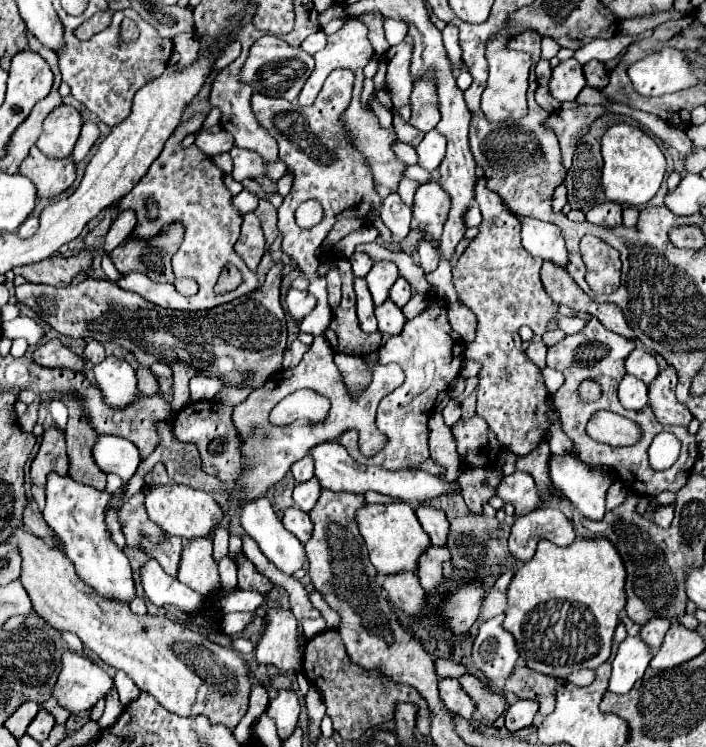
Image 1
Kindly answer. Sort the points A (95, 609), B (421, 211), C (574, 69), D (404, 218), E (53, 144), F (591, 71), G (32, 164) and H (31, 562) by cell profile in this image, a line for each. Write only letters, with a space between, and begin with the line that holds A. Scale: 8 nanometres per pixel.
A H
B
C
D
E
F
G

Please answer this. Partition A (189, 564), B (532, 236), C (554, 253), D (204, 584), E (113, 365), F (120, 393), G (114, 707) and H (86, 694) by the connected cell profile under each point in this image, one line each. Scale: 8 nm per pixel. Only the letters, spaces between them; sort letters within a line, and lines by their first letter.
A D
B C
E F
G
H

